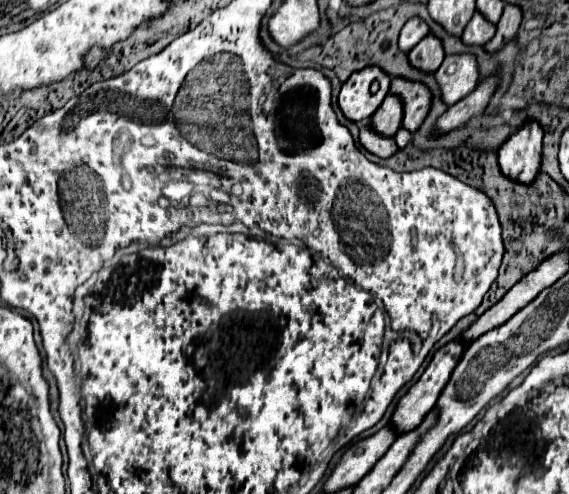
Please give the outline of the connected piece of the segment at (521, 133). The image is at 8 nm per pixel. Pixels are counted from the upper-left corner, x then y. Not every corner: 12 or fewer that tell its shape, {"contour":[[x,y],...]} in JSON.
{"contour":[[520,124],[498,148],[502,172],[530,184],[540,172],[542,126]]}

